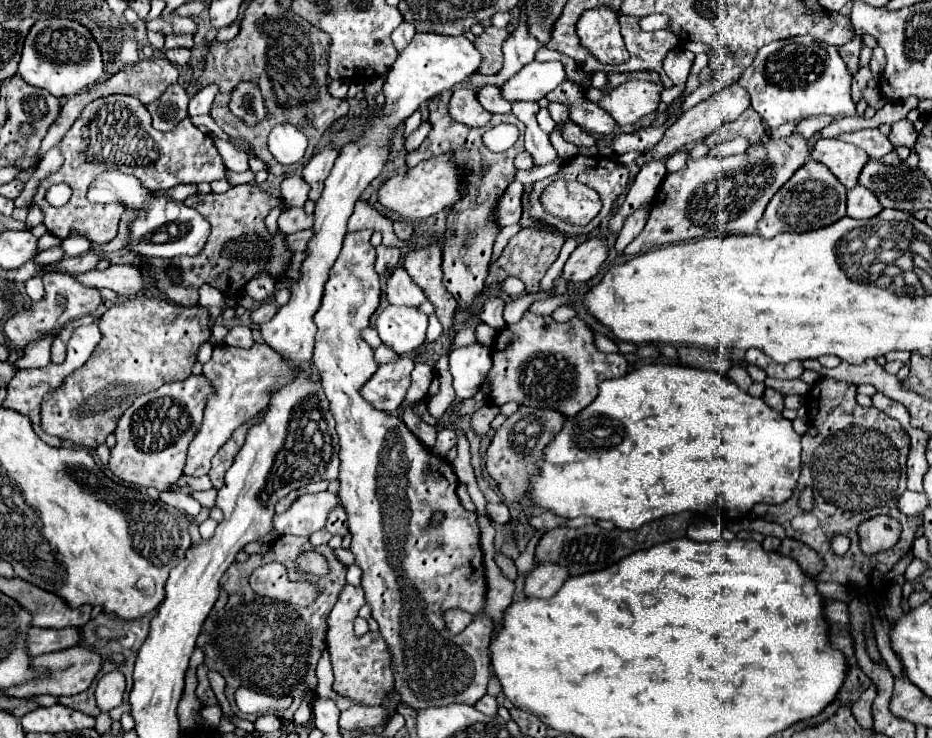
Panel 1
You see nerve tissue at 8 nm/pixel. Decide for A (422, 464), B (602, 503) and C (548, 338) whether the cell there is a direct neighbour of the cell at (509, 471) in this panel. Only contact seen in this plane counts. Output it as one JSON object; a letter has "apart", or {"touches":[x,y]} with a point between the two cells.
{"A":"apart","B":{"touches":[541,457]},"C":{"touches":[545,407]}}

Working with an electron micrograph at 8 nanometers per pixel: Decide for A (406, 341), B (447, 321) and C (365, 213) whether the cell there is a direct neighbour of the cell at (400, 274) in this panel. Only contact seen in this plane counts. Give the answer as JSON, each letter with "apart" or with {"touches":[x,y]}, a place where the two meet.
{"A":{"touches":[404,305]},"B":{"touches":[415,282]},"C":"apart"}

